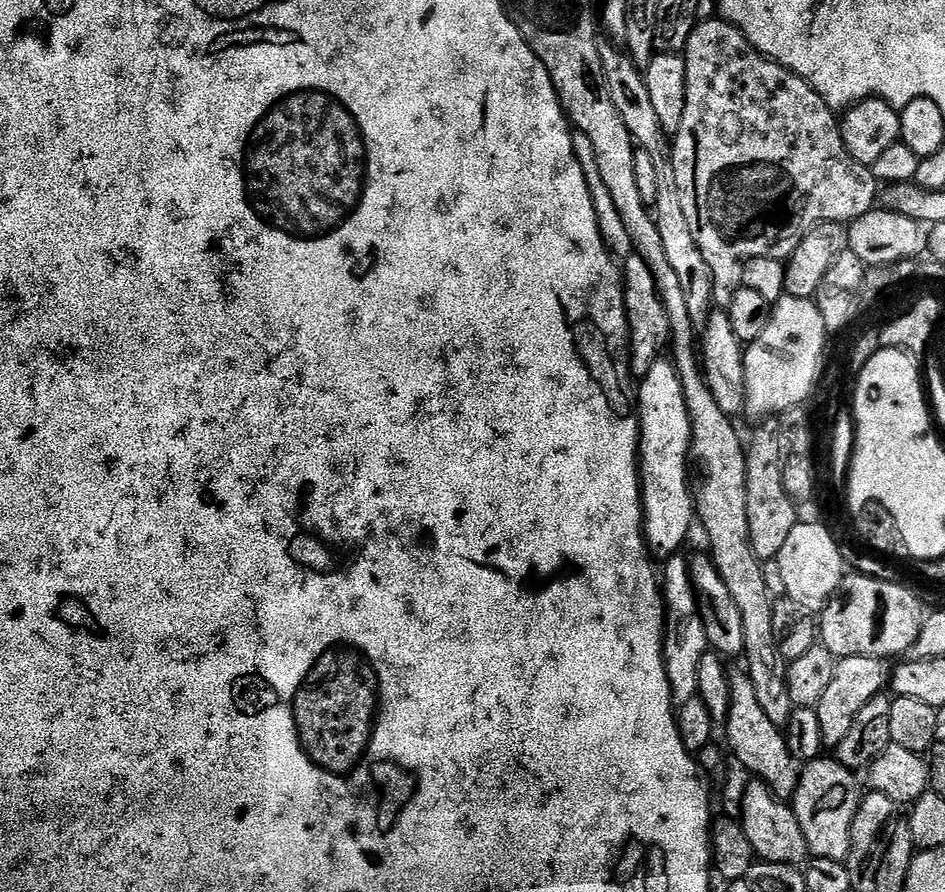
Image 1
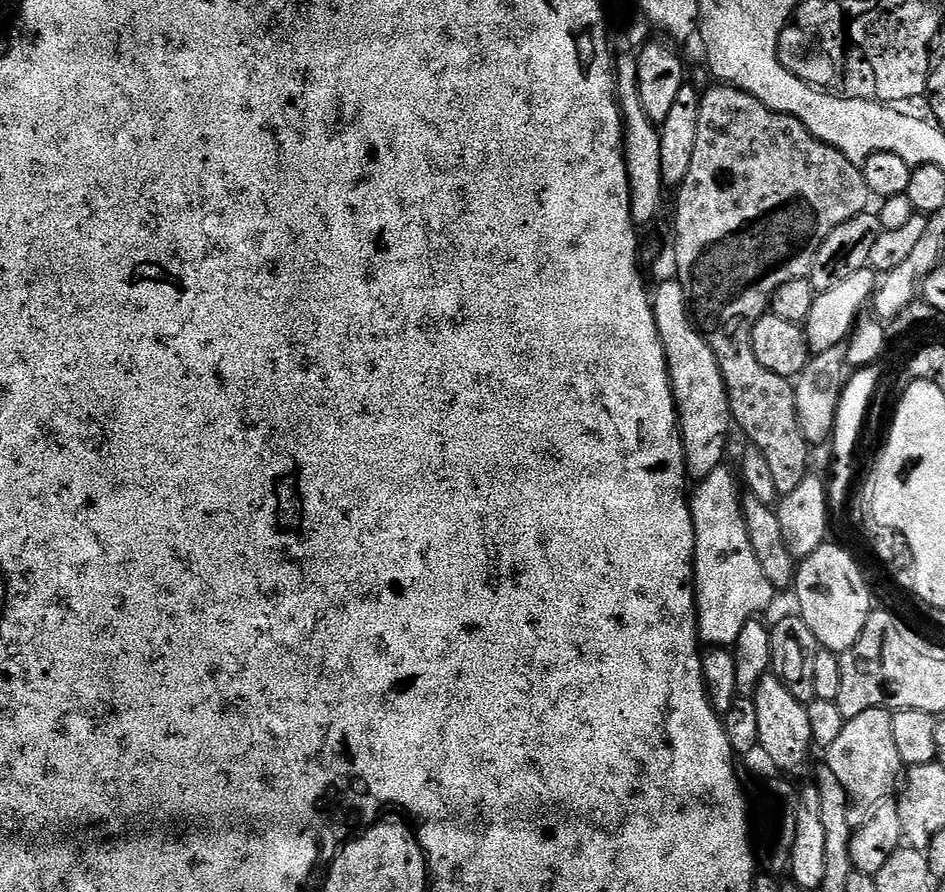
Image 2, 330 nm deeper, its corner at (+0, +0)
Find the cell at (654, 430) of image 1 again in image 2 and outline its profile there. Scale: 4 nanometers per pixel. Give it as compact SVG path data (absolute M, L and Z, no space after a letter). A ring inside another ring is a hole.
M675 279L656 284L650 299L654 322L658 326L658 338L668 363L672 393L676 399L680 441L684 444L684 465L688 468L689 477L699 482L706 478L706 474L725 463L728 431L734 428L726 382L722 382L722 370L718 366L718 358L714 358L714 350L710 350L706 338L700 335L688 311L686 294L680 281Z

